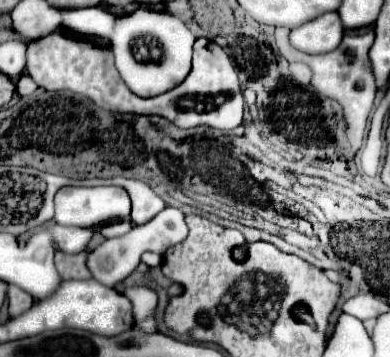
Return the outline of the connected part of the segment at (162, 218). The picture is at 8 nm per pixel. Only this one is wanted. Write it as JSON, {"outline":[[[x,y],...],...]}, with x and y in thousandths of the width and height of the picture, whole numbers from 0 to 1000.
{"outline":[[[426,577],[405,605],[395,605],[385,622],[364,627],[364,633],[344,633],[328,655],[303,661],[303,667],[282,667],[267,672],[246,700],[231,706],[226,717],[226,751],[241,773],[241,784],[251,784],[267,801],[297,801],[308,796],[318,779],[328,779],[359,739],[359,717],[374,700],[421,711],[436,689],[467,678],[482,661],[482,639],[472,622],[472,599],[456,583],[436,583]]]}

